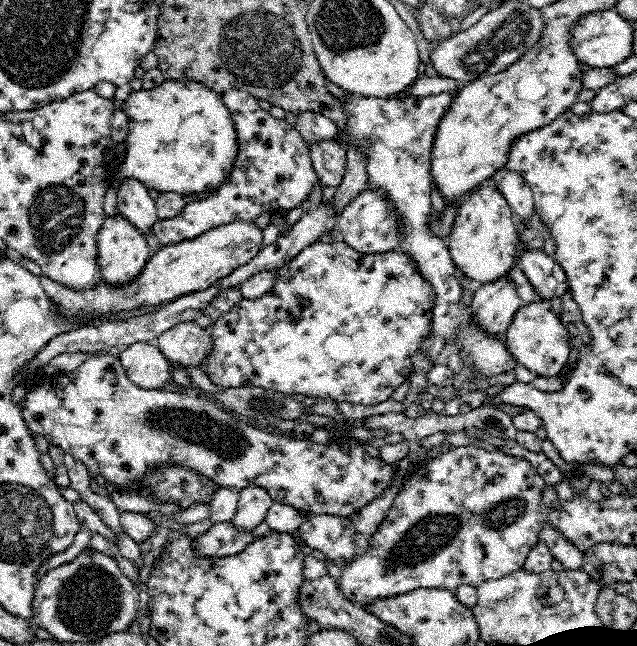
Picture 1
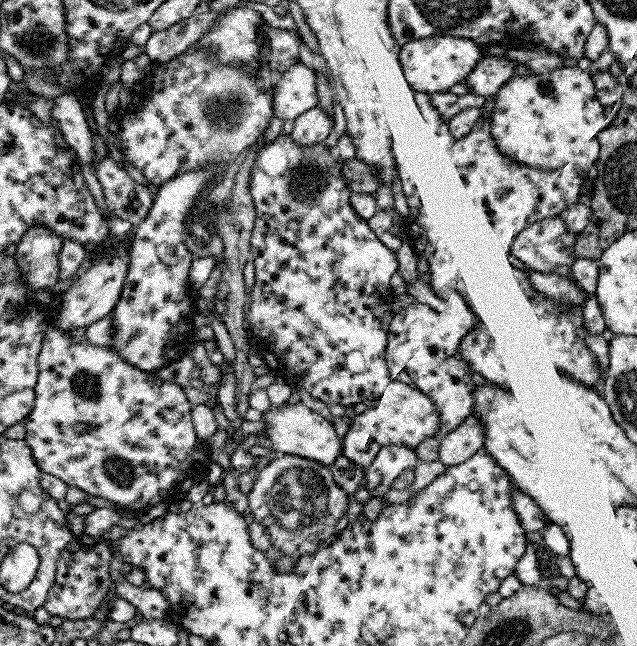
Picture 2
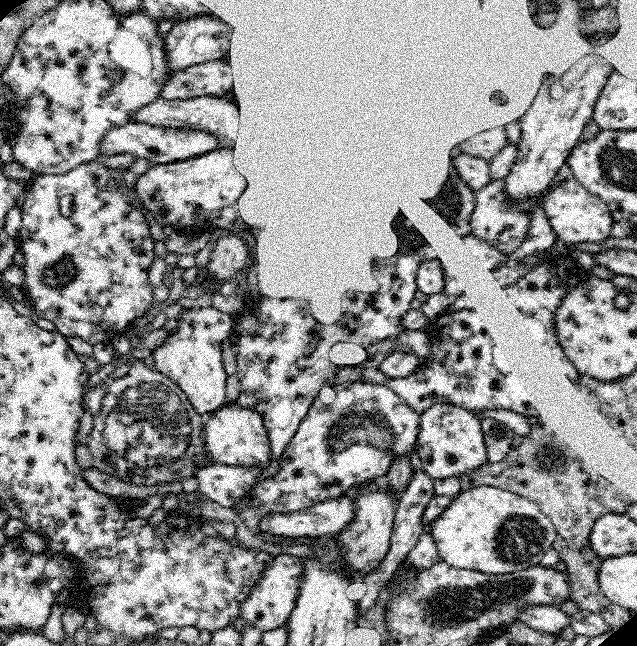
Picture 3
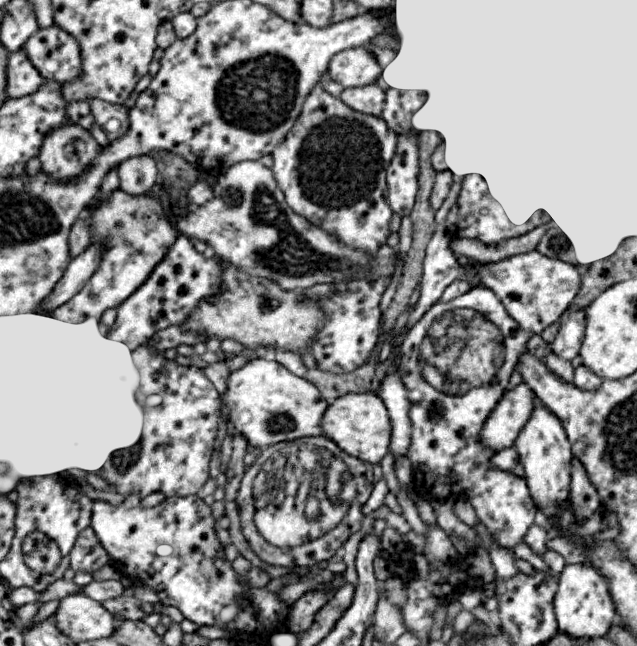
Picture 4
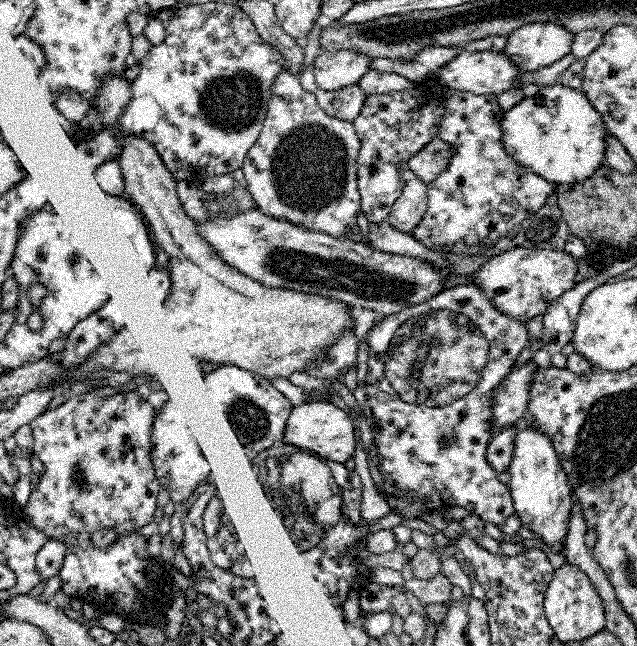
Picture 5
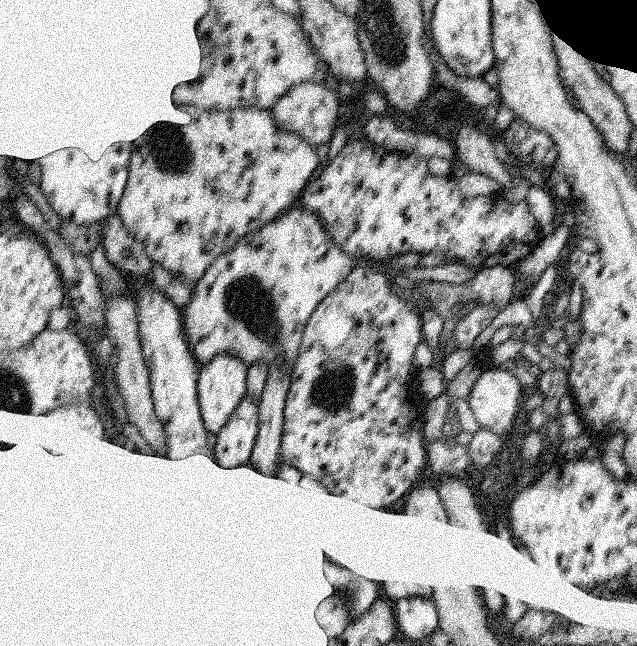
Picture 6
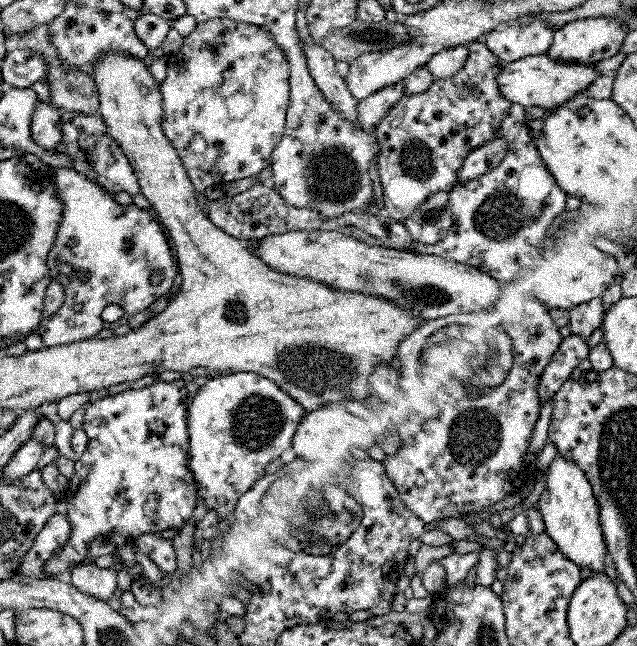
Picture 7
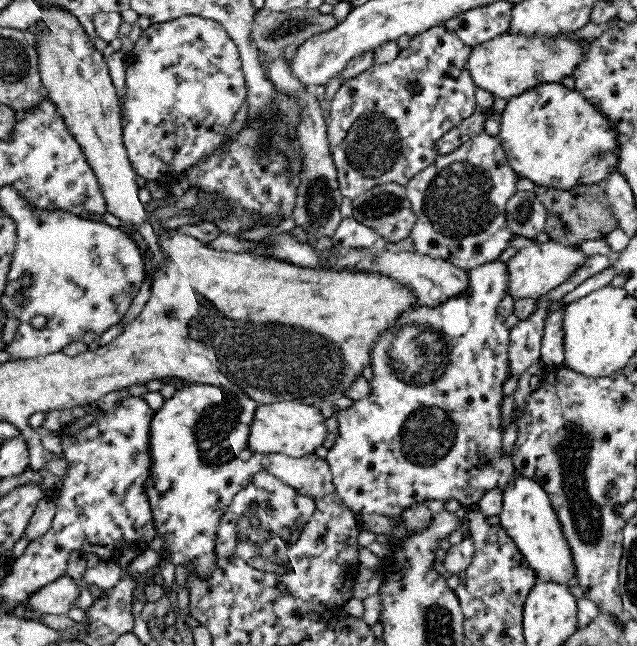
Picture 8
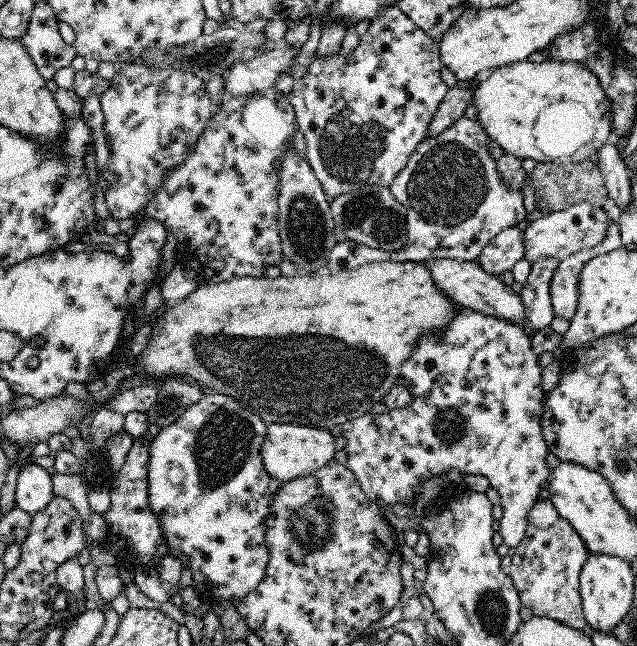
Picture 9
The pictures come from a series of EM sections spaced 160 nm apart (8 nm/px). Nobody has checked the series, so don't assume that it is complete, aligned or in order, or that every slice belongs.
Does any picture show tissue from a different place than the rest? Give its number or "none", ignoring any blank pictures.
6

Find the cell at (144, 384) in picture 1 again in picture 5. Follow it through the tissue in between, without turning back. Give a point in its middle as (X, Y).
(333, 70)

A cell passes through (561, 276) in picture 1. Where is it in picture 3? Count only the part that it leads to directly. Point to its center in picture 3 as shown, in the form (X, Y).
(225, 485)

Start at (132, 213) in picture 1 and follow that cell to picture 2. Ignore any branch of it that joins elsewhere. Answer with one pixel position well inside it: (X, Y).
(490, 74)

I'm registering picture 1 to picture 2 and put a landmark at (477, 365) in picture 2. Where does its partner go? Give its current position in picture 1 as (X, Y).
(430, 168)

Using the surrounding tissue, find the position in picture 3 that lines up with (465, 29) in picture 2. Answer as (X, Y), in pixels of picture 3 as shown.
(611, 206)

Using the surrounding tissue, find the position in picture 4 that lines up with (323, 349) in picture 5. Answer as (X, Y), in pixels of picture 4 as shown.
(350, 340)

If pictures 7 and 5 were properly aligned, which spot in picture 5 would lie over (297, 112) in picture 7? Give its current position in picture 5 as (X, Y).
(272, 105)

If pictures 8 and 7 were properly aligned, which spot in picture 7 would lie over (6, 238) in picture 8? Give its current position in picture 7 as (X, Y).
(39, 222)

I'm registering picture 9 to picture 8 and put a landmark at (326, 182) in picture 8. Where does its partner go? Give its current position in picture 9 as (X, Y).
(309, 192)

